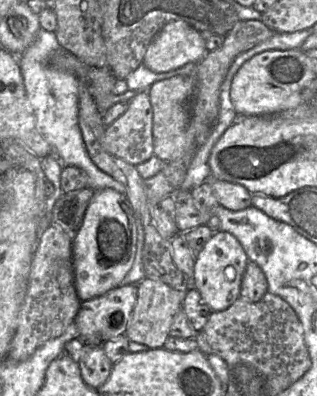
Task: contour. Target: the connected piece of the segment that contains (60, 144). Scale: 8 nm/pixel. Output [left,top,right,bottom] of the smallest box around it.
[18,28,125,224]

